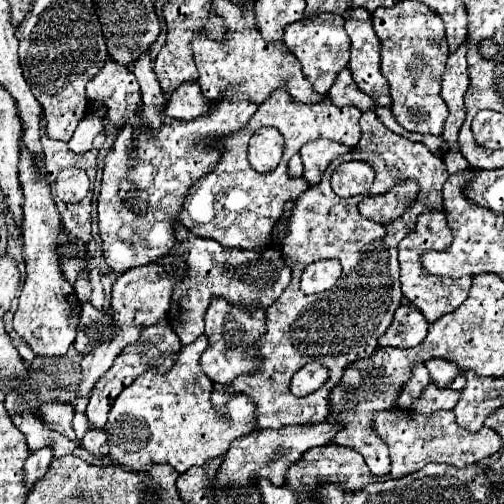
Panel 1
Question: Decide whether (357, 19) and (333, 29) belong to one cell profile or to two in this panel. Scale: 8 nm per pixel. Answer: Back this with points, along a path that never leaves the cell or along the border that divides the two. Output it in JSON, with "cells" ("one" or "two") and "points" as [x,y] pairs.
{"cells":"two","points":[[342,15],[344,17],[345,31],[347,32],[349,39],[351,40],[350,59],[348,66]]}

